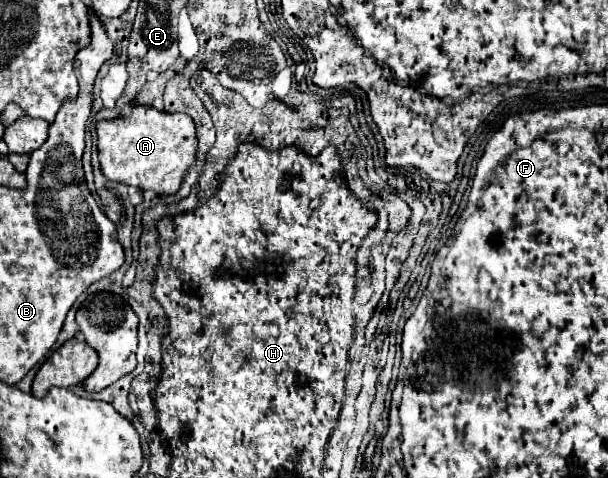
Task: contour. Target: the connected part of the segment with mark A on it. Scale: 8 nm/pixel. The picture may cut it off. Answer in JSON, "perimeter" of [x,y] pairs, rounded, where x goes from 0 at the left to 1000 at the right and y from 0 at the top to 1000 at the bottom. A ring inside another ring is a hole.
{"perimeter":[[[220,220],[220,228],[204,245],[161,253],[158,278],[168,362],[184,379],[234,400],[253,400],[257,408],[286,408],[322,337],[322,266],[316,245],[306,236],[270,236],[253,224]]]}

